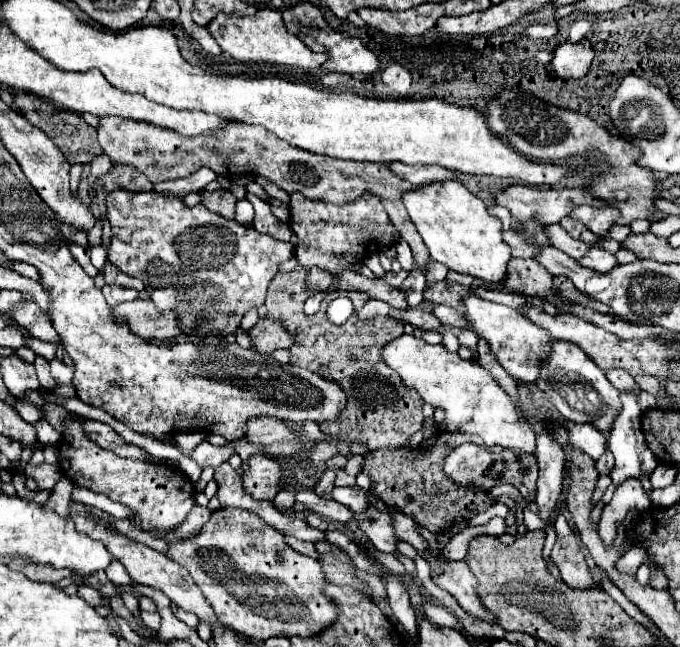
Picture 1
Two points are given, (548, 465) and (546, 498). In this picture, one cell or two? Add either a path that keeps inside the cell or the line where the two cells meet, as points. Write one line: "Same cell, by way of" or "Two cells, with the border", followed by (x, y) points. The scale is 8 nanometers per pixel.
Same cell, by way of (544, 479)

